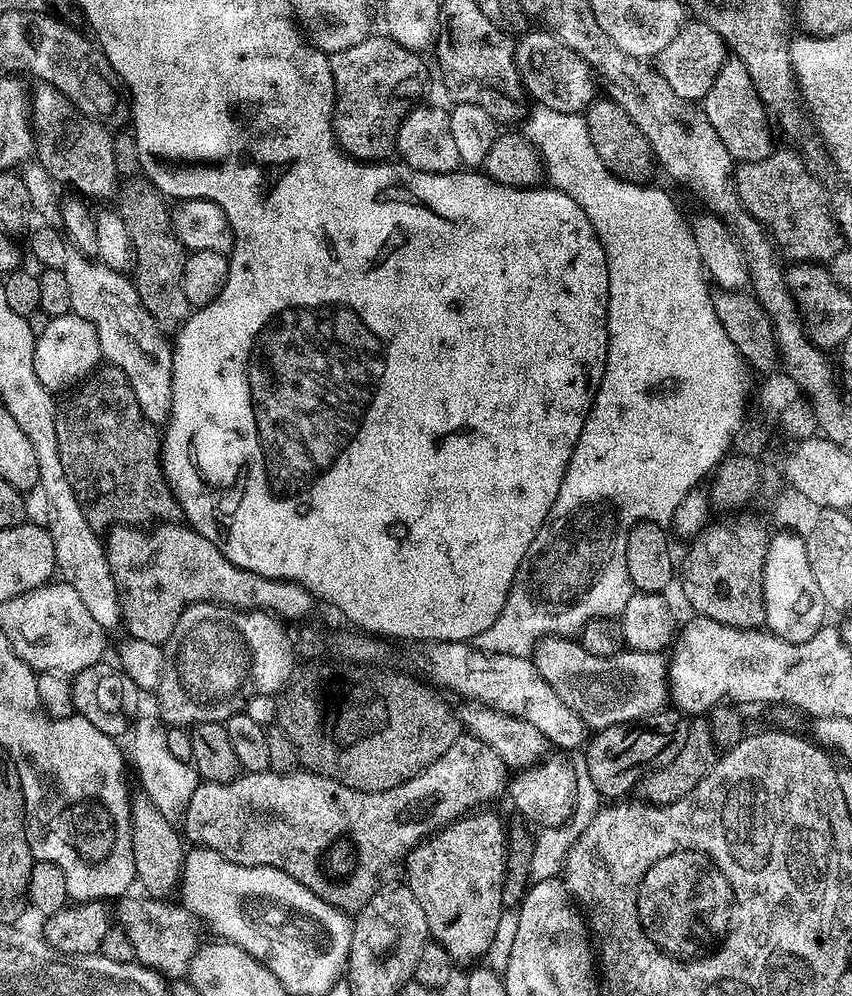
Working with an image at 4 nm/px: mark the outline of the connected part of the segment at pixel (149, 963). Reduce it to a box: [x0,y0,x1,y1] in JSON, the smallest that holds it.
[118,898,202,977]

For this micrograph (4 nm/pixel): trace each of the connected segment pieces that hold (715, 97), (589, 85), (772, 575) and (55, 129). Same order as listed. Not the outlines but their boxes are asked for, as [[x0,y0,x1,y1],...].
[[702,70,777,167],[514,30,598,113],[758,522,821,644],[30,83,122,202]]

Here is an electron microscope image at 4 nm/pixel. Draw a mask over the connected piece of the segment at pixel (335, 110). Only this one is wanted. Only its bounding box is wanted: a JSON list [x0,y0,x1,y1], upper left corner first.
[330,34,428,162]

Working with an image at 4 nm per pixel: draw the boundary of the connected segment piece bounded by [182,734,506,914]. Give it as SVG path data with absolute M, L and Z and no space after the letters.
M469 734L459 736L454 742L454 746L450 746L450 750L446 750L446 754L442 754L442 758L438 758L438 762L426 766L426 770L422 770L422 774L410 778L410 782L402 782L402 786L394 786L390 790L382 790L381 792L359 792L350 786L342 786L325 776L319 776L317 772L307 770L291 770L284 773L272 771L244 772L225 784L201 782L194 790L194 798L190 798L190 806L186 806L186 810L184 811L182 832L189 845L208 848L220 854L222 858L226 858L230 862L241 864L242 866L268 866L282 870L290 878L294 878L294 882L306 886L315 896L322 898L322 902L334 906L339 912L355 914L360 911L362 906L366 906L369 898L382 887L381 881L376 881L376 876L386 875L399 860L401 863L407 857L408 853L425 838L439 832L441 828L452 824L460 819L460 817L469 815L473 810L487 805L484 803L487 800L494 799L499 792L501 795L502 789L506 784L506 775L504 776L504 773L506 773L506 768L494 751L490 750L482 741L476 740L475 737Z

